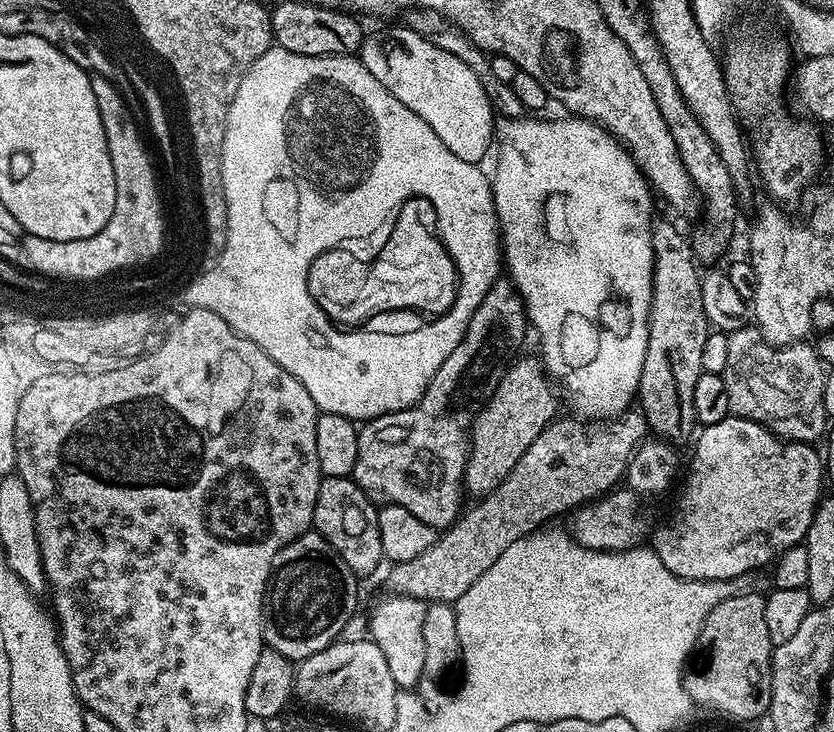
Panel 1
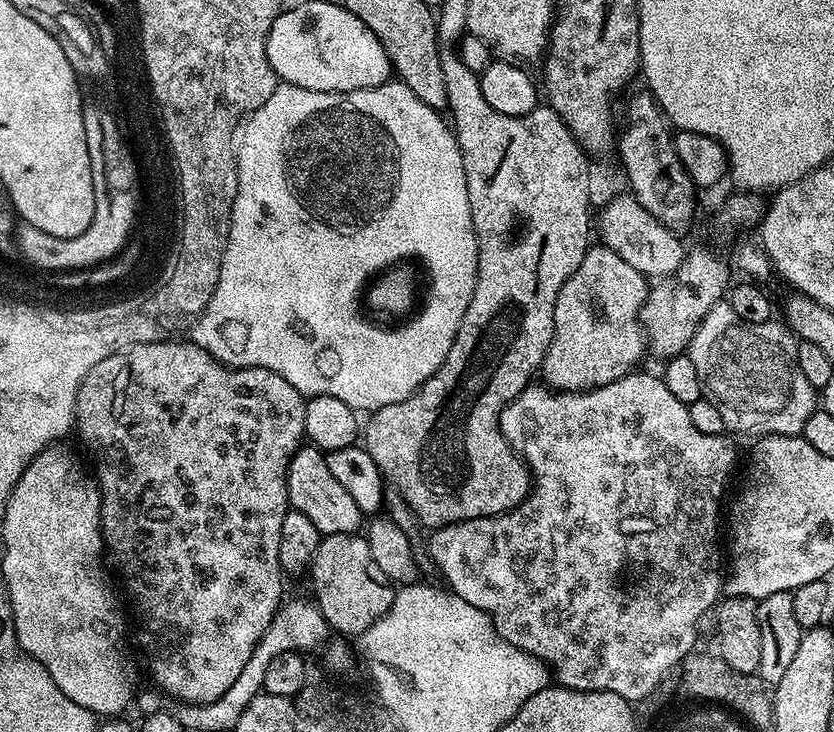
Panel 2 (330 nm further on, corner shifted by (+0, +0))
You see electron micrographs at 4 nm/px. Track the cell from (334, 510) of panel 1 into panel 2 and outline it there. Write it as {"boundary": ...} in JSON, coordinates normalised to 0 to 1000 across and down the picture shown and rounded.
{"boundary":[[[361,609],[350,622],[343,653],[345,665],[345,686],[354,698],[367,702],[372,713],[384,725],[385,734],[400,730],[430,728],[434,721],[434,701],[429,686],[420,680],[415,664],[396,648],[396,637],[391,637],[391,622],[378,609]]]}

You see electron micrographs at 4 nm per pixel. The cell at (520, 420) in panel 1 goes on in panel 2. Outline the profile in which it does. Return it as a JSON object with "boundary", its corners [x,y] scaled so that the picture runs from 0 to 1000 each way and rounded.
{"boundary":[[[723,336],[706,337],[693,369],[682,374],[667,408],[662,466],[650,499],[651,523],[669,536],[706,536],[709,530],[727,527],[759,507],[766,499],[763,496],[775,486],[775,460],[767,440],[767,423],[778,398],[779,388],[775,378],[748,358],[736,342]]]}

